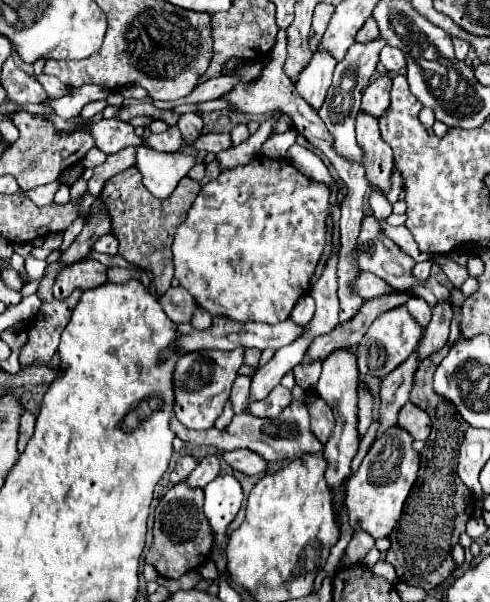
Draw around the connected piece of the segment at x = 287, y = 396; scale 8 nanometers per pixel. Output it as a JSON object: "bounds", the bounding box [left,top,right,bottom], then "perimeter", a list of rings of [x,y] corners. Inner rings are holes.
{"bounds":[247,385,291,417],"perimeter":[[[277,385],[265,399],[255,401],[255,405],[249,405],[247,413],[257,417],[277,417],[287,403],[291,403],[291,391],[283,385]]]}

